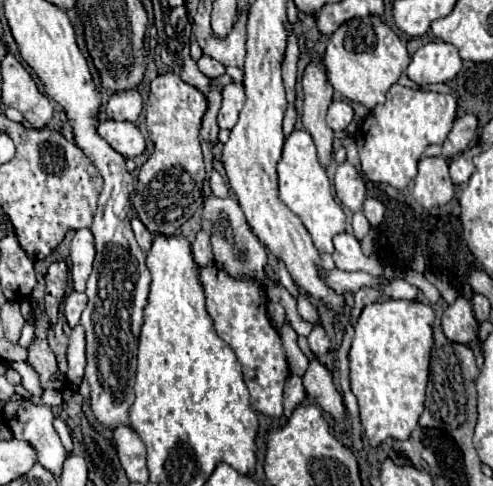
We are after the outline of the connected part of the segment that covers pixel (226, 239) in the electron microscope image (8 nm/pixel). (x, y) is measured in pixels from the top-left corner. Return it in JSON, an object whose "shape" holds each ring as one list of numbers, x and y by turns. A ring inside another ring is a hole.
{"shape":[[210,196,204,202,204,220,202,226,212,232,212,246,214,246,214,260,222,262,226,272,232,276,246,274,252,280,264,282,264,266,266,266,266,248,260,244,260,240,248,230,248,222,242,214,240,204,234,198,214,198]]}

